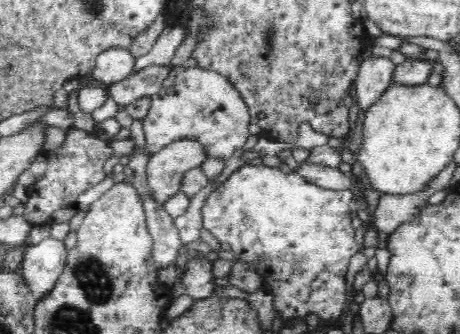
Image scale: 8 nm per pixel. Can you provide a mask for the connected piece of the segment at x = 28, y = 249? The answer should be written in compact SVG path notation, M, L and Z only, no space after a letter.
M51 236L36 245L29 243L24 247L19 268L35 297L41 298L53 286L64 267L66 254L64 240Z

